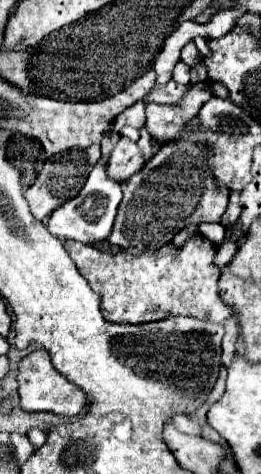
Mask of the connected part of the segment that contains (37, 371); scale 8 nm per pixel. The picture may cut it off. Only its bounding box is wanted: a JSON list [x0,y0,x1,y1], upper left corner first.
[17,348,85,416]

